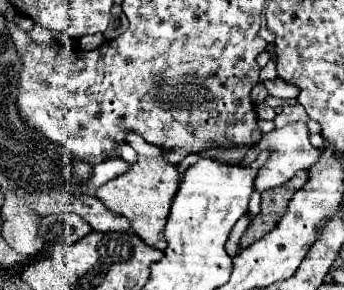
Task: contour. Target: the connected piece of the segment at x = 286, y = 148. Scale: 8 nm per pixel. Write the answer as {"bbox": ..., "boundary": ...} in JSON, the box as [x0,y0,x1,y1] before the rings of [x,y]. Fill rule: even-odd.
{"bbox":[241,122,322,192],"boundary":[[[294,122],[294,124],[288,124],[288,126],[280,128],[280,130],[272,130],[272,132],[268,132],[268,134],[264,134],[262,140],[248,150],[241,164],[243,166],[250,164],[263,150],[272,150],[272,156],[270,156],[268,162],[260,168],[260,176],[256,178],[256,190],[260,190],[260,192],[266,190],[266,188],[284,186],[290,178],[294,178],[294,174],[296,174],[298,170],[308,170],[308,168],[312,168],[312,166],[318,162],[320,154],[322,154],[320,148],[314,148],[314,146],[310,144],[308,128],[306,128],[304,122]]]}

